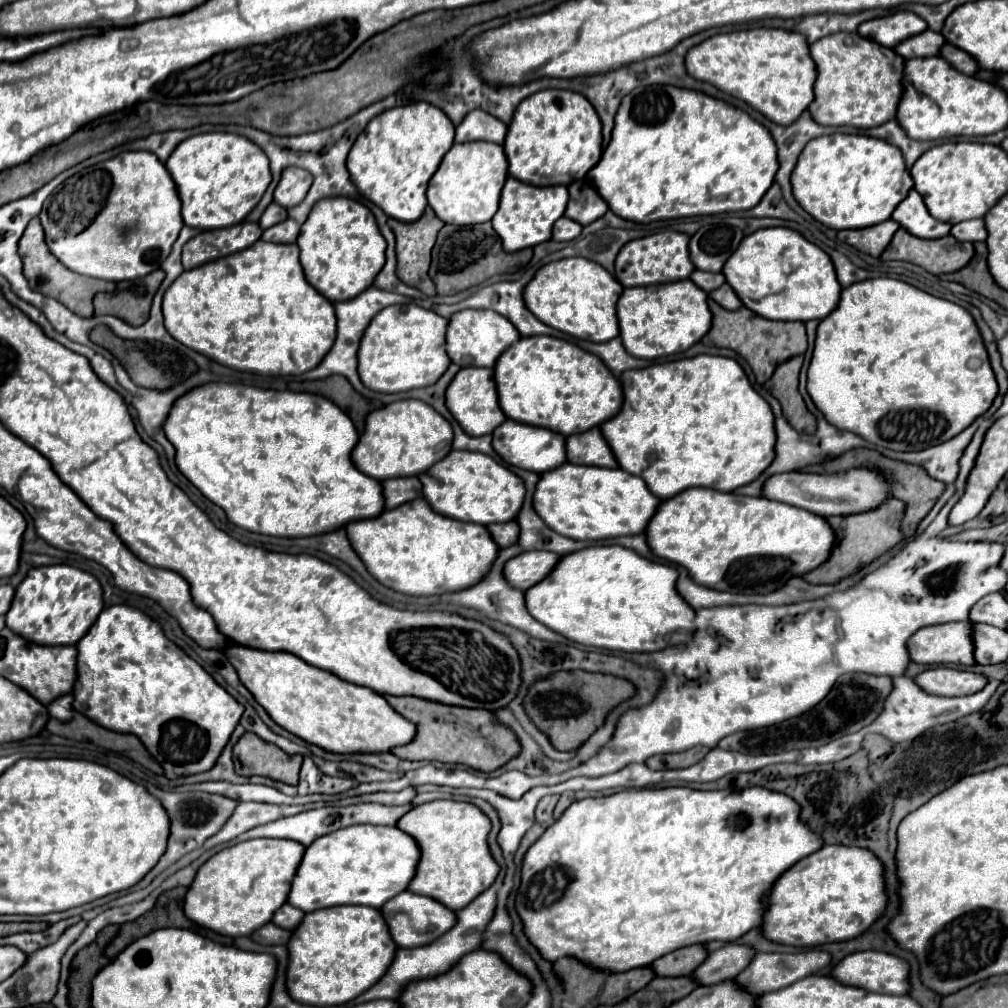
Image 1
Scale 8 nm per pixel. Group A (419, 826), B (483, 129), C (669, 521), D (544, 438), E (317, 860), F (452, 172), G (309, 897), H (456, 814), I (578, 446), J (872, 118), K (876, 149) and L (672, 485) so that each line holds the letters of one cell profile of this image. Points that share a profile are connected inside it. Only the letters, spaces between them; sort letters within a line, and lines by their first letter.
A H
B
C
D
E G
F
I
J
K
L

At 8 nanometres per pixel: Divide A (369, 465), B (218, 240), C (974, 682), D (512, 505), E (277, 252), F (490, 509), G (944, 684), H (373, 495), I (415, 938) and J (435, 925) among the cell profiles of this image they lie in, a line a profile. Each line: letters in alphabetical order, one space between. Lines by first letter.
A
B
C G
D F
E
H
I J

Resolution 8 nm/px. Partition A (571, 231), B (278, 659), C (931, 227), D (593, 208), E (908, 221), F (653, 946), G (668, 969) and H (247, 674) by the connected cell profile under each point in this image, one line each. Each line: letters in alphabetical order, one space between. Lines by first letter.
A
B H
C E
D
F
G

